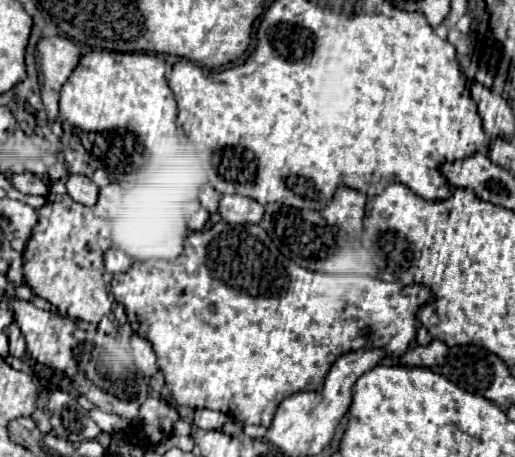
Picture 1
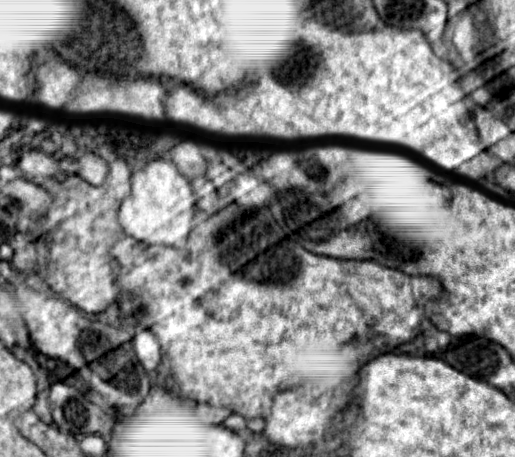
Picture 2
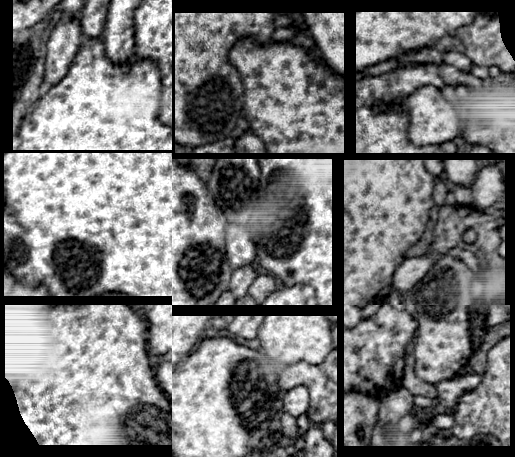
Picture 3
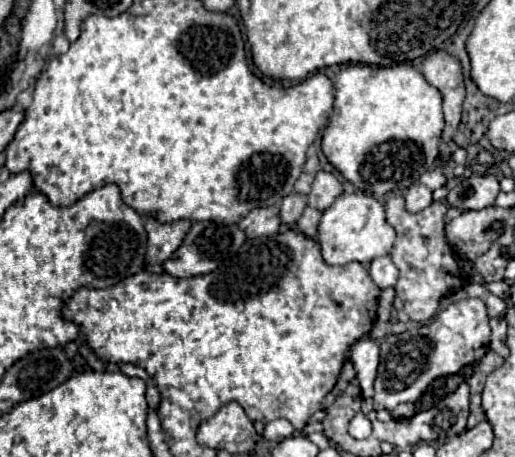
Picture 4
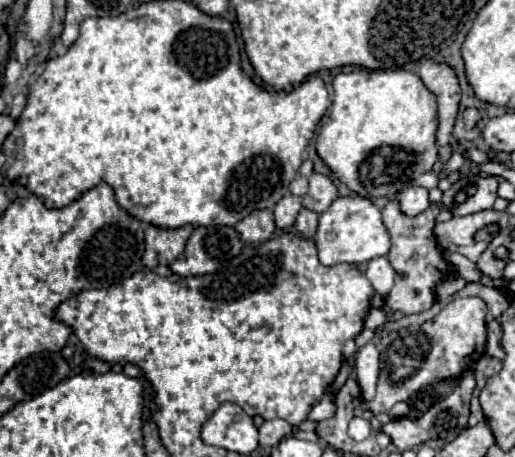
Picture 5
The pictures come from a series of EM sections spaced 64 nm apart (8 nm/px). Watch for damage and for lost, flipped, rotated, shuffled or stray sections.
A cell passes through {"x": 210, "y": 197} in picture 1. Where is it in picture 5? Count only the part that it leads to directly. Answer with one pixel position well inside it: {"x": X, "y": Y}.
{"x": 286, "y": 212}

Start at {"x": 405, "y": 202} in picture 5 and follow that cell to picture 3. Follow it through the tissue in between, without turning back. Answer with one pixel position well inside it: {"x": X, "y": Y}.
{"x": 296, "y": 402}

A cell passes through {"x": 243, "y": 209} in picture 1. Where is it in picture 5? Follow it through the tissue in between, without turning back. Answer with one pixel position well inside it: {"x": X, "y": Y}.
{"x": 259, "y": 226}

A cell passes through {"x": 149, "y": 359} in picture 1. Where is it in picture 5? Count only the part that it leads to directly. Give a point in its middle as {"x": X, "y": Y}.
{"x": 366, "y": 365}

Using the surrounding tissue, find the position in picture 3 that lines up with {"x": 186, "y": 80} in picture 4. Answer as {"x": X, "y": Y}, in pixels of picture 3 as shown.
{"x": 95, "y": 226}

